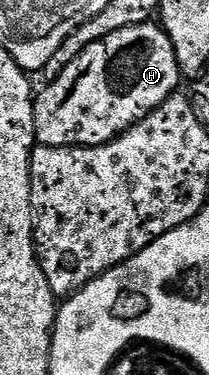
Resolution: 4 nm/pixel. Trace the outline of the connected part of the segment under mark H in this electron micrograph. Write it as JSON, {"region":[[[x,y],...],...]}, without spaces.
{"region":[[[157,22],[141,23],[140,25],[128,25],[128,29],[116,29],[116,33],[108,33],[100,41],[88,45],[75,57],[56,78],[45,84],[43,91],[37,92],[34,101],[34,138],[44,147],[102,147],[105,143],[111,143],[113,139],[124,134],[129,127],[134,127],[144,117],[148,117],[157,107],[162,107],[164,101],[179,90],[178,83],[183,82],[182,74],[176,61],[176,49],[172,47],[172,41],[168,33]]]}

